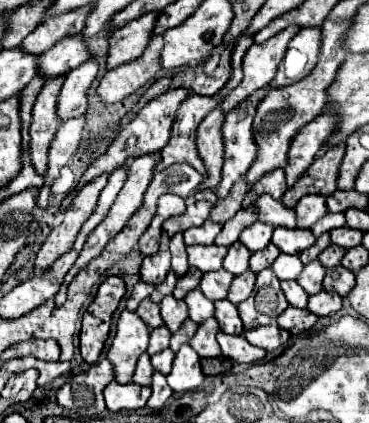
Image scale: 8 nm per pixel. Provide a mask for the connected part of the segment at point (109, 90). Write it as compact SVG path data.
M155 35L151 37L147 49L141 57L133 59L131 63L121 65L119 69L107 71L97 87L97 95L103 103L111 105L121 101L123 97L135 93L139 87L143 87L147 81L151 81L159 73L159 51L163 47L163 37Z

